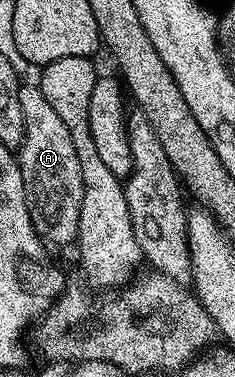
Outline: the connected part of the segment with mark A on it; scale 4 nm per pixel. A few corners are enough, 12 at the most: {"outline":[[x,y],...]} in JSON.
{"outline":[[22,86],[16,152],[37,233],[72,244],[83,173],[40,86]]}

